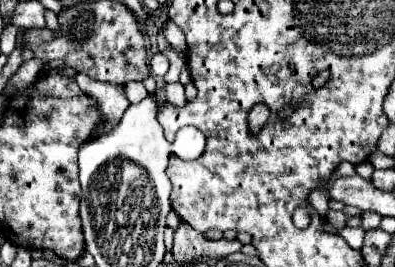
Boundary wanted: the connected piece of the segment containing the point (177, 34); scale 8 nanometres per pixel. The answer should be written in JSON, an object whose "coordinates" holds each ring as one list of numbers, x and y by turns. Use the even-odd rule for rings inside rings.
{"coordinates":[[167,21,167,23,165,23,163,35,165,35,165,39,173,45,173,49,175,49,179,55,185,55,185,51,187,51,187,47,185,47,185,35,183,35,183,31,181,31,173,21]]}

